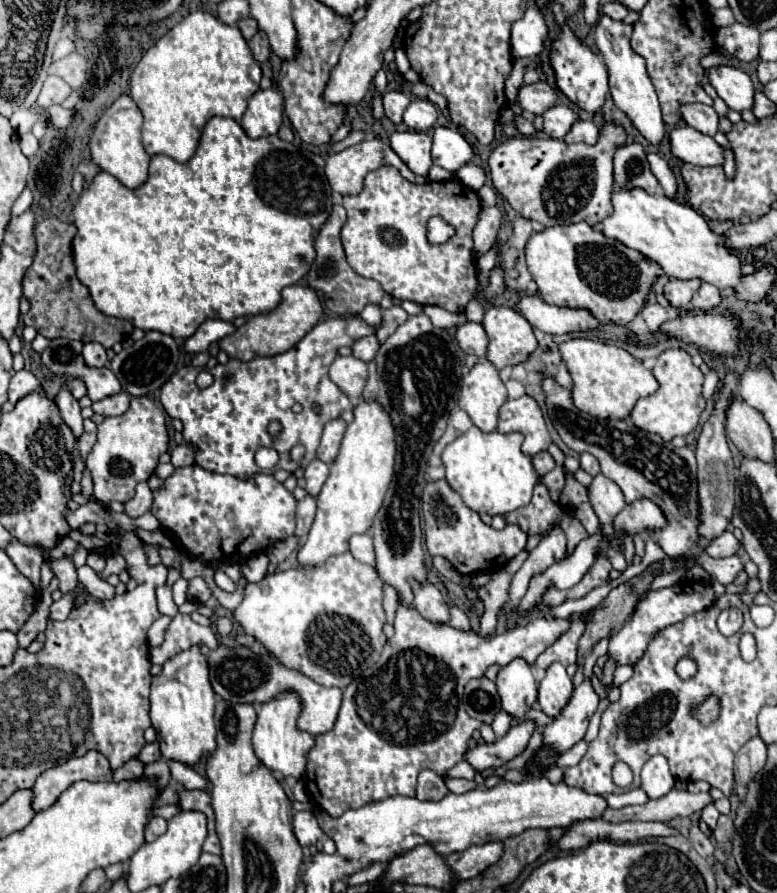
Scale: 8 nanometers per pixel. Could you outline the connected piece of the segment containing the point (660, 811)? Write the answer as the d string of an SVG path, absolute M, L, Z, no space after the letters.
M670 790L666 796L662 796L658 800L648 800L642 806L624 806L618 810L608 808L602 818L608 822L624 822L624 820L668 822L668 820L678 818L678 816L698 814L708 804L714 804L714 798L708 794Z

